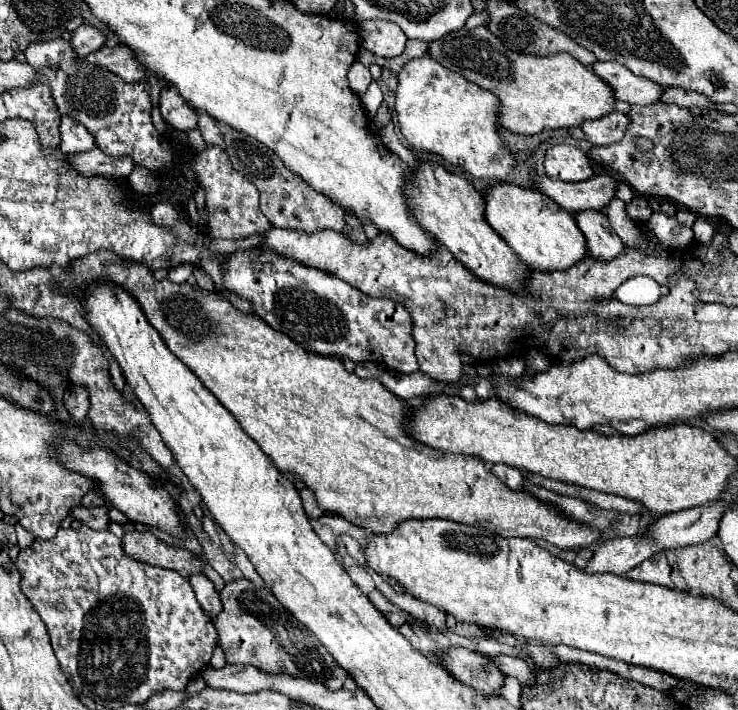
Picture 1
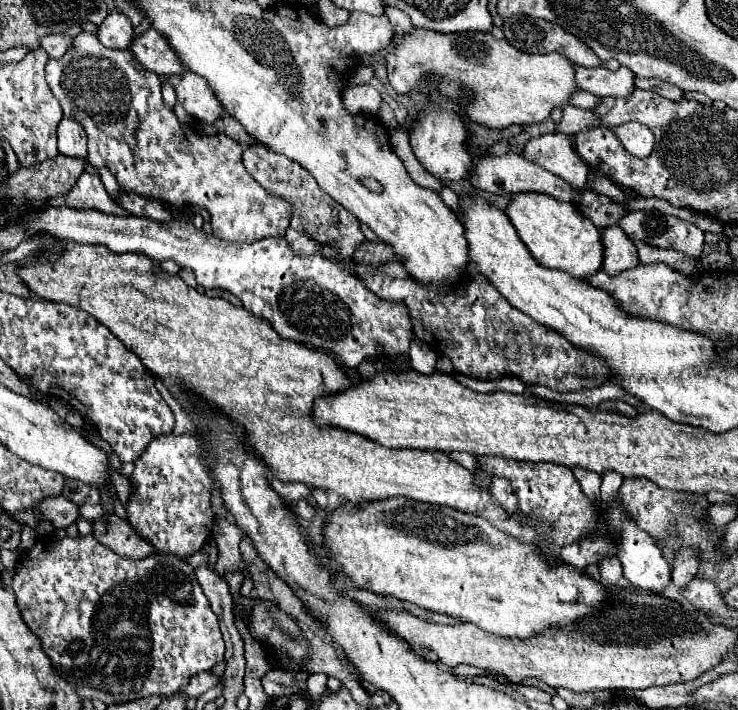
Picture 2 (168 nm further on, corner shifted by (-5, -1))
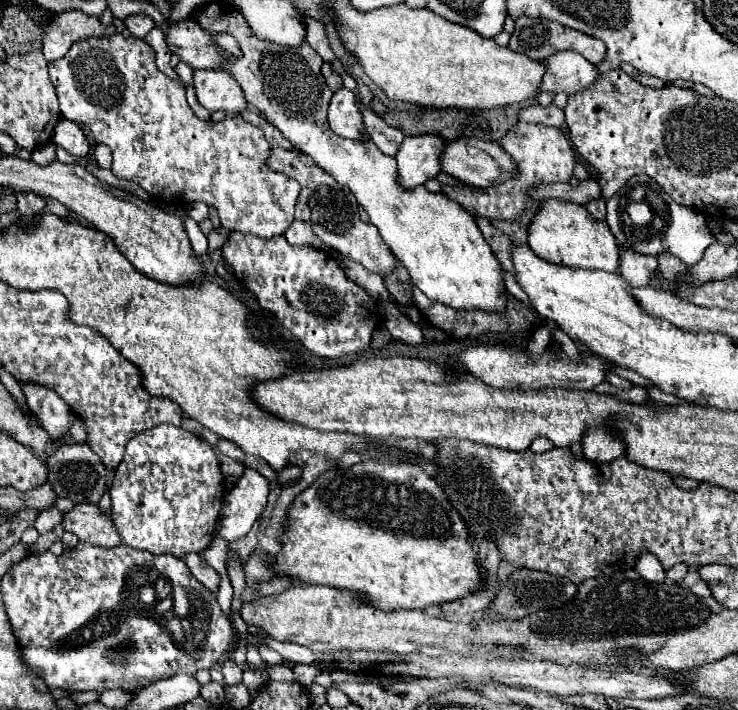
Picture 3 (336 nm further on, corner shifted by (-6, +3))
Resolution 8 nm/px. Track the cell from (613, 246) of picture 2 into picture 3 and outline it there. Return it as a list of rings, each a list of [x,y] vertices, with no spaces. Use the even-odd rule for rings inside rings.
[[[620,249],[618,273],[626,279],[626,283],[630,287],[644,287],[654,269],[658,269],[656,257],[640,255],[640,253],[628,251],[628,249]]]

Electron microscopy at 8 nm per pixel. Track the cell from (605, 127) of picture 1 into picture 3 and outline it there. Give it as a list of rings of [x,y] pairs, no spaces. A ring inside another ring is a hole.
[[[554,103],[548,105],[548,107],[534,105],[534,107],[528,107],[528,109],[520,109],[520,121],[550,125],[550,127],[562,127],[564,111],[560,107],[556,107]]]

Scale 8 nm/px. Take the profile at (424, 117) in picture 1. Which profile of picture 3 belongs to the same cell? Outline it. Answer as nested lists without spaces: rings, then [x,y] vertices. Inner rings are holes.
[[[416,135],[406,137],[400,151],[396,153],[398,175],[402,187],[418,187],[428,179],[436,179],[442,173],[440,153],[444,153],[446,139],[440,135]]]

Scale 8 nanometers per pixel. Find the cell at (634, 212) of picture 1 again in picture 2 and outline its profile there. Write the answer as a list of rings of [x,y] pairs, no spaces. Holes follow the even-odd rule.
[[[579,189],[579,209],[599,227],[607,229],[615,225],[621,219],[621,213],[627,213],[627,209],[613,199],[599,195],[591,189]]]

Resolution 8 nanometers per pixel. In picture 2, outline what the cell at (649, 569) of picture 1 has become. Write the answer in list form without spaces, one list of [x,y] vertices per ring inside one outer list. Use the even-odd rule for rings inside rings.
[[[605,471],[601,481],[603,481],[601,483],[601,505],[605,509],[605,521],[607,521],[607,527],[611,531],[617,531],[613,535],[619,535],[619,539],[617,539],[617,543],[619,543],[617,545],[619,547],[617,557],[619,557],[619,561],[623,565],[623,577],[631,585],[635,585],[639,589],[649,589],[649,591],[659,593],[663,587],[667,587],[671,583],[671,567],[669,567],[667,559],[663,557],[661,549],[655,543],[655,539],[651,539],[645,531],[641,531],[633,523],[633,519],[629,515],[625,515],[625,511],[621,509],[621,503],[617,501],[617,491],[619,491],[619,485],[623,483],[623,477],[619,473],[615,473],[615,471]]]

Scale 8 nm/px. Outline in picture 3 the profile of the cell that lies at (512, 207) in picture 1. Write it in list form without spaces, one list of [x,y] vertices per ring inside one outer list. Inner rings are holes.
[[[546,199],[528,225],[528,245],[544,261],[556,265],[572,265],[582,269],[602,269],[614,273],[618,267],[618,245],[606,221],[594,219],[584,205]]]

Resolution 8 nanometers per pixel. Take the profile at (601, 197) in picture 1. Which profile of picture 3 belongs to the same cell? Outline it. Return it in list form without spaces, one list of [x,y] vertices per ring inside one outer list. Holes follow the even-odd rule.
[[[460,137],[446,145],[442,153],[442,169],[458,181],[470,183],[474,187],[492,187],[516,177],[516,163],[512,157],[492,141],[482,141],[476,137]]]

